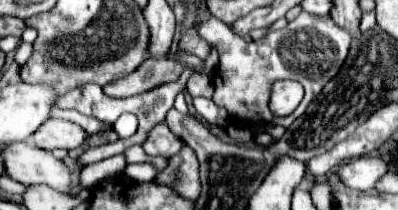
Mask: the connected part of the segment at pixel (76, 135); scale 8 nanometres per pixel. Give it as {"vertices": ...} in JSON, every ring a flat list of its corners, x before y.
{"vertices":[[48,119,46,123,42,123,36,133,32,133,30,141,46,151,54,151,54,149,76,149,84,143,86,139,86,131,70,121,60,121,60,119]]}

